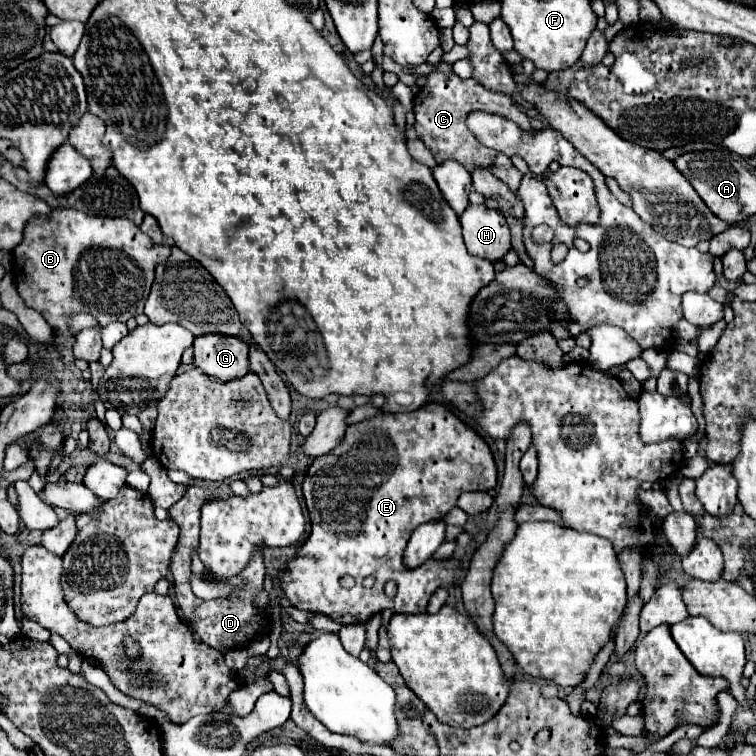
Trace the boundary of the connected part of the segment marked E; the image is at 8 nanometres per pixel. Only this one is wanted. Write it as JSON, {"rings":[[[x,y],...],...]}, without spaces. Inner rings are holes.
{"rings":[[[426,403],[422,405],[420,409],[416,411],[410,411],[410,413],[382,413],[382,415],[376,415],[372,419],[366,419],[366,421],[360,421],[360,423],[354,423],[354,425],[348,425],[346,429],[346,435],[344,435],[344,441],[334,447],[334,451],[322,455],[322,457],[316,457],[312,461],[312,465],[308,467],[306,471],[306,477],[304,477],[304,483],[302,483],[302,491],[304,491],[304,499],[306,499],[306,507],[308,507],[308,515],[310,515],[310,523],[312,523],[312,531],[310,531],[310,537],[304,541],[304,545],[296,551],[296,557],[286,565],[284,571],[278,573],[278,581],[280,581],[280,587],[284,589],[288,601],[296,607],[296,609],[302,609],[302,611],[310,611],[310,613],[322,613],[322,615],[328,615],[332,617],[334,621],[338,621],[340,625],[356,625],[356,623],[366,623],[374,613],[378,611],[384,611],[384,609],[392,609],[392,599],[388,599],[384,595],[384,585],[388,581],[396,581],[398,585],[398,609],[394,609],[396,613],[422,613],[426,611],[426,603],[430,599],[430,595],[440,589],[440,587],[448,587],[452,581],[456,581],[462,573],[462,569],[458,567],[458,563],[454,561],[436,561],[436,559],[428,559],[424,565],[420,565],[418,569],[414,571],[408,571],[404,569],[404,563],[402,563],[402,553],[406,549],[406,543],[412,535],[412,531],[426,523],[426,521],[434,521],[434,519],[444,519],[444,515],[456,507],[456,501],[460,497],[460,493],[464,491],[488,491],[488,489],[494,489],[496,483],[498,483],[498,471],[496,471],[496,463],[494,463],[494,457],[492,457],[492,451],[488,447],[488,443],[474,431],[470,429],[466,423],[462,423],[446,405],[440,405],[440,403]],[[344,575],[350,575],[354,577],[354,587],[352,589],[344,589],[340,585],[340,579]]]}

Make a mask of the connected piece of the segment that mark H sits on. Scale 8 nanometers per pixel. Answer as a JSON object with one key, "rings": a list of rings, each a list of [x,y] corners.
{"rings":[[[468,205],[460,223],[472,255],[498,261],[510,251],[510,229],[500,211],[488,209],[486,205]]]}

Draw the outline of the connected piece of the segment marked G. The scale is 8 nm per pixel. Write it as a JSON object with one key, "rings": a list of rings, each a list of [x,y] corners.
{"rings":[[[202,335],[194,341],[194,367],[218,381],[234,381],[250,373],[248,345],[238,337]]]}

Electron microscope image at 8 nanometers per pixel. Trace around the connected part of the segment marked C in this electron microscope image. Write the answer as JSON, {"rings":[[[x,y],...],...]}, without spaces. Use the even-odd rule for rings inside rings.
{"rings":[[[436,71],[430,73],[428,83],[420,89],[420,93],[414,97],[414,113],[416,113],[416,131],[422,139],[422,143],[434,153],[438,163],[444,163],[446,159],[454,159],[458,163],[462,163],[468,171],[472,171],[472,165],[480,165],[490,169],[500,181],[504,181],[512,191],[516,191],[520,187],[522,181],[522,173],[510,163],[510,159],[498,151],[488,151],[466,127],[466,115],[470,111],[488,111],[488,113],[496,113],[508,119],[514,119],[516,123],[520,123],[520,127],[524,129],[532,129],[528,117],[524,115],[522,109],[518,109],[512,101],[512,97],[506,97],[504,93],[492,93],[490,89],[486,89],[484,85],[478,85],[478,81],[474,79],[460,79],[454,71]]]}

